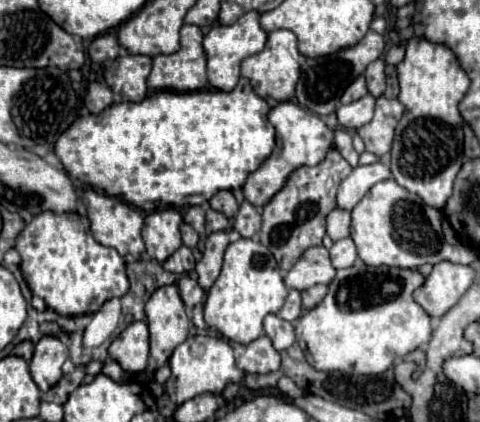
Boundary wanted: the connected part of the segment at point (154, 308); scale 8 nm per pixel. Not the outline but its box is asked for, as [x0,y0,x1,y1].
[145,284,189,380]

